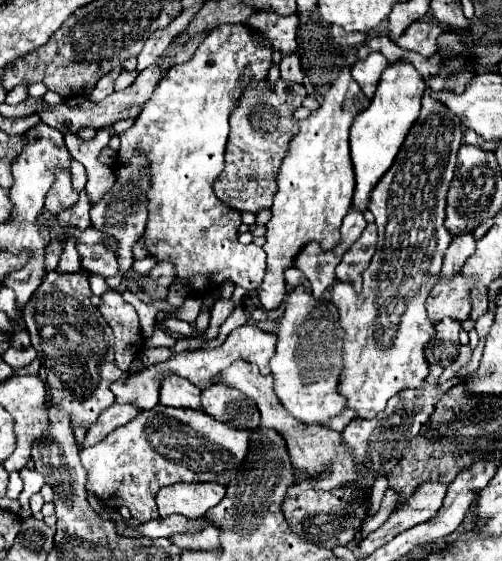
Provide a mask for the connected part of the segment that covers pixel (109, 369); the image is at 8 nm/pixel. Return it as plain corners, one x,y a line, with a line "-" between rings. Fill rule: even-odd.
48,272
40,290
26,302
22,320
30,332
32,346
46,368
46,380
54,394
58,410
72,414
72,426
90,426
100,412
114,404
110,384
124,380
128,374
114,364
114,332
102,318
100,310
90,302
88,276

